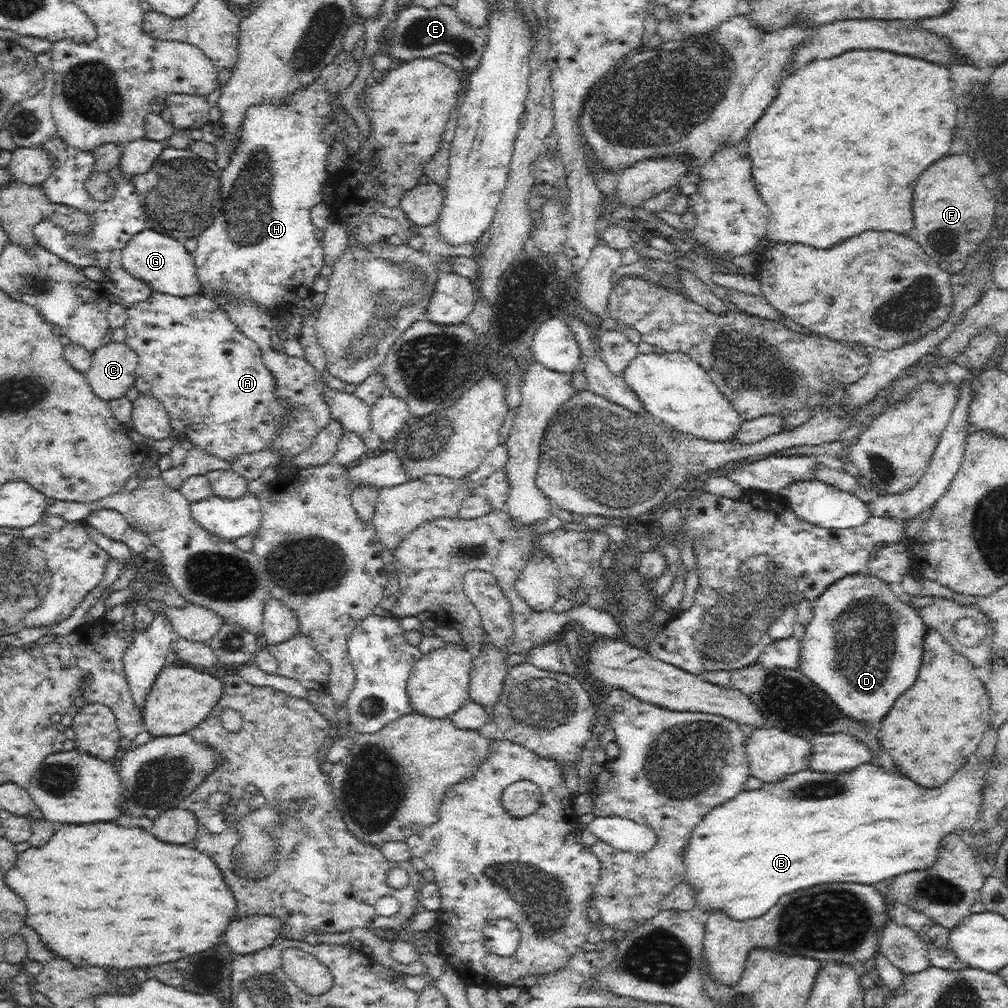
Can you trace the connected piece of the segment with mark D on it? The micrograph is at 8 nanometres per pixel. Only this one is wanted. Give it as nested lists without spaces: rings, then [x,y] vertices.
[[[852,572],[828,584],[815,600],[812,620],[801,640],[799,669],[824,688],[846,714],[862,721],[880,720],[918,676],[926,628],[918,613],[900,601],[888,582],[872,572]]]

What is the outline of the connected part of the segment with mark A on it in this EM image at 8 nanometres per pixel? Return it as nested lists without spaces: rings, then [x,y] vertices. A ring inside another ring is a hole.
[[[151,291],[149,297],[144,302],[128,309],[125,327],[127,335],[124,341],[139,356],[138,367],[135,372],[136,387],[139,392],[152,393],[152,395],[157,396],[164,403],[173,432],[185,436],[193,441],[193,443],[205,448],[210,454],[219,456],[222,459],[232,458],[232,456],[242,454],[242,452],[261,451],[268,444],[268,440],[272,440],[274,430],[278,426],[278,416],[280,416],[280,407],[278,407],[278,401],[274,399],[273,395],[274,378],[272,373],[262,363],[258,345],[252,342],[243,332],[240,332],[240,329],[228,320],[225,313],[220,311],[220,308],[217,308],[212,299],[203,297],[199,293],[187,297],[179,297],[166,294],[165,292]]]

